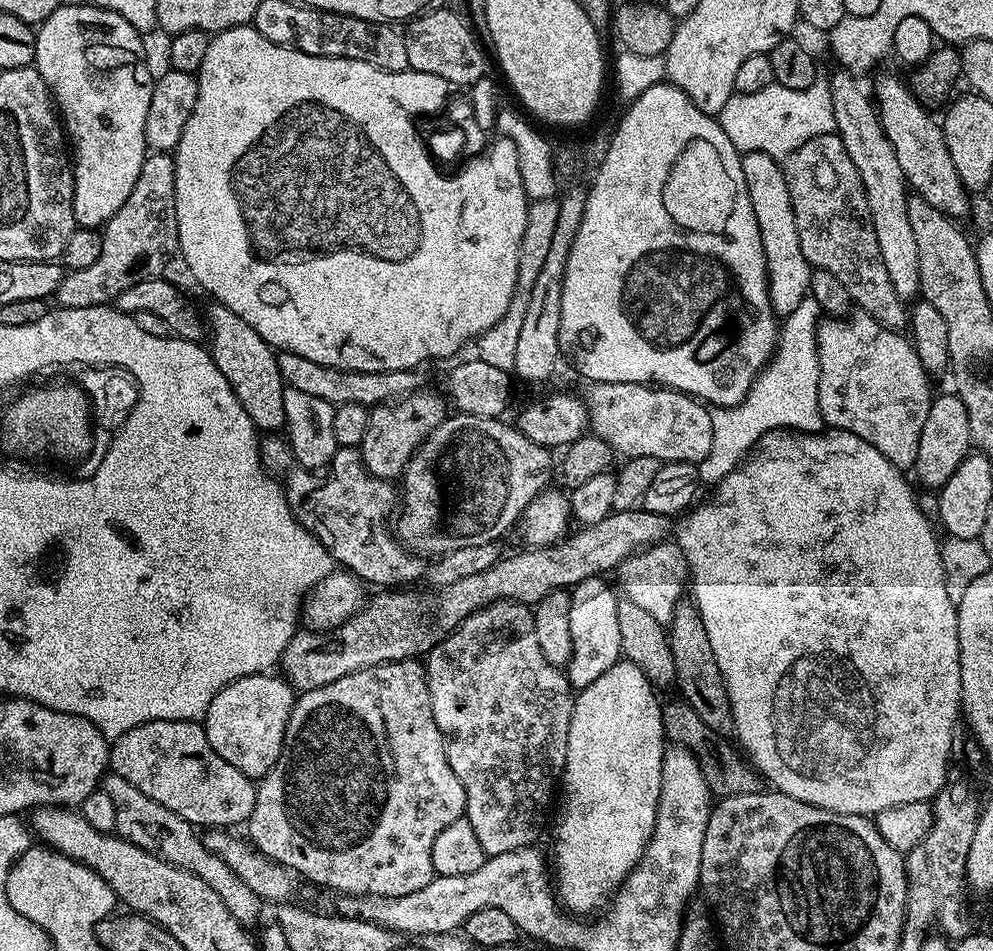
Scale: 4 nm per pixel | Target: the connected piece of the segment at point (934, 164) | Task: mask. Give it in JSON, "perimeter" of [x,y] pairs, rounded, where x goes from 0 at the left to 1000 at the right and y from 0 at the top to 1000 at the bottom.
{"perimeter":[[[890,76],[882,84],[882,101],[880,97],[880,108],[882,117],[886,124],[886,131],[892,141],[892,145],[900,154],[900,162],[904,162],[904,175],[908,175],[908,183],[910,191],[921,205],[933,208],[933,212],[937,212],[937,217],[941,217],[941,221],[949,221],[949,225],[953,225],[962,231],[969,230],[978,221],[979,215],[975,198],[969,191],[969,187],[965,187],[965,179],[961,175],[961,170],[957,166],[957,158],[953,158],[953,149],[951,148],[951,136],[938,122],[936,115],[927,109],[926,104],[922,102],[921,97],[906,80],[901,80],[898,76]]]}

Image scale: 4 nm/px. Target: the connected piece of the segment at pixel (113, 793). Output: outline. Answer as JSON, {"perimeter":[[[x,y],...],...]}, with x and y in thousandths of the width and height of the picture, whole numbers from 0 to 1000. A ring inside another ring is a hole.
{"perimeter":[[[110,811],[103,821],[103,831],[111,835],[111,840],[115,842],[115,853],[119,864],[117,865],[116,878],[122,879],[124,883],[135,885],[143,894],[155,898],[161,904],[171,906],[188,917],[199,919],[224,948],[228,948],[228,957],[236,961],[238,968],[247,974],[254,974],[254,971],[262,963],[264,947],[224,902],[220,902],[209,893],[203,882],[202,876],[191,864],[187,864],[175,852],[167,852],[163,843],[155,843],[155,839],[147,839],[139,826],[127,822],[118,812]]]}

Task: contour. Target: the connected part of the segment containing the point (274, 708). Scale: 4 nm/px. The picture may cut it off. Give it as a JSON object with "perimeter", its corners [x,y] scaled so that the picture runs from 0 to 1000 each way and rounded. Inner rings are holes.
{"perimeter":[[[281,710],[245,711],[232,717],[207,747],[205,771],[218,792],[232,805],[244,810],[256,822],[261,821],[280,801],[286,773],[296,739],[296,725]]]}

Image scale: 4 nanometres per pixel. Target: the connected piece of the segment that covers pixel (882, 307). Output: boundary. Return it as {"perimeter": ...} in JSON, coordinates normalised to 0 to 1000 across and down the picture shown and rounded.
{"perimeter":[[[833,139],[824,145],[816,145],[816,149],[808,149],[808,154],[804,154],[804,158],[789,169],[788,176],[792,183],[792,196],[796,196],[800,233],[804,233],[804,256],[808,259],[808,267],[812,267],[812,275],[819,282],[836,284],[836,288],[852,301],[852,309],[856,309],[859,321],[865,327],[876,330],[876,334],[893,345],[913,346],[916,341],[915,325],[911,317],[900,309],[896,288],[892,288],[892,275],[888,275],[888,263],[884,263],[884,246],[880,246],[880,233],[876,229],[868,187],[864,187],[864,179],[860,179],[860,170],[856,170],[856,162],[852,162],[852,154],[848,154],[846,144]]]}

